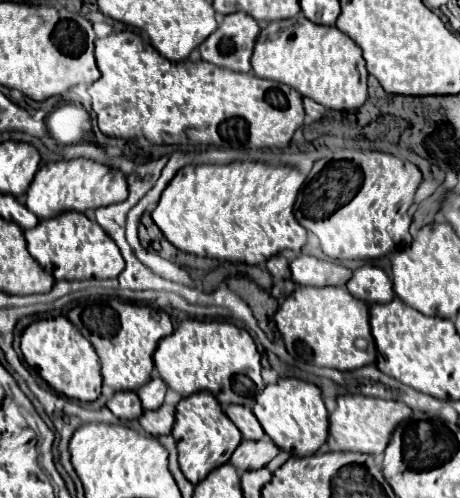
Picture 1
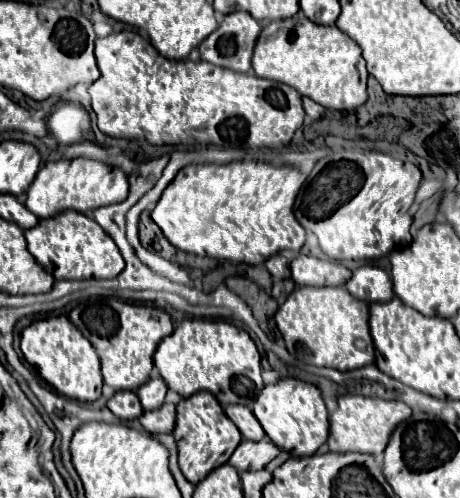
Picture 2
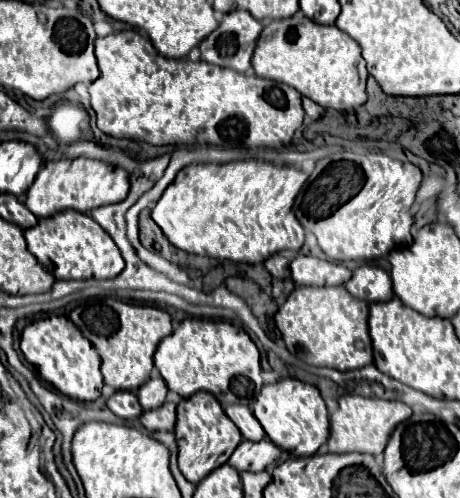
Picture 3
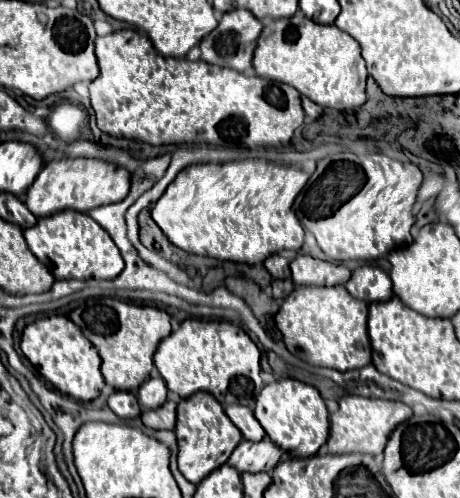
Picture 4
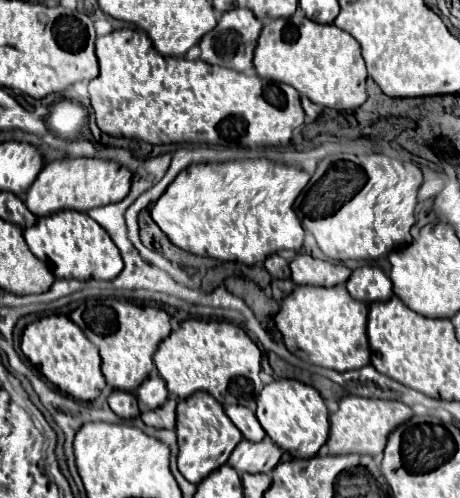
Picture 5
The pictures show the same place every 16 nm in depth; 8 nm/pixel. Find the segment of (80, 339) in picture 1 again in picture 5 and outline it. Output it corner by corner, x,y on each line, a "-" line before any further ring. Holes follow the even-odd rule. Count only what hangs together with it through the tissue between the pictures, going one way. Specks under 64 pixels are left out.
46,316
28,324
22,332
20,348
46,380
50,380
56,388
60,388
76,400
96,400
100,392
106,388
106,380
100,368
102,360
96,352
96,346
66,316

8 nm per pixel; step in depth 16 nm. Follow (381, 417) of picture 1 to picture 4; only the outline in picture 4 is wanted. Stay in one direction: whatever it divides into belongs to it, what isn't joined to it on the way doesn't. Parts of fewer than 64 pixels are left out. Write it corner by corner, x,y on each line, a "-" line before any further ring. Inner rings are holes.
342,396
338,400
340,408
330,414
330,438
328,438
328,452
330,454
370,454
378,456
384,452
388,436
394,432
398,424
412,416
412,408
404,402
394,400
380,400
380,398
362,398
362,396

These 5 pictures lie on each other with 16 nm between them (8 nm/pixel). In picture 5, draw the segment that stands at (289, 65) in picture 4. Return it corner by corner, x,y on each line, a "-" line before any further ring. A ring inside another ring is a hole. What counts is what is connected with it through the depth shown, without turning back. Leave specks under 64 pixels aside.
306,16
270,20
258,38
254,52
254,68
258,76
284,82
296,88
314,104
352,110
366,102
366,66
360,54
360,44
334,24
316,24

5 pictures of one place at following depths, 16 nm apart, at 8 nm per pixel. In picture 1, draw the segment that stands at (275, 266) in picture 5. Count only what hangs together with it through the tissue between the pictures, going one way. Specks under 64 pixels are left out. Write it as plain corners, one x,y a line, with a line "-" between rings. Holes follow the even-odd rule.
280,254
272,256
268,262
266,262
266,268
268,272
274,276
274,280
286,280
290,278
290,266
288,266
288,260

